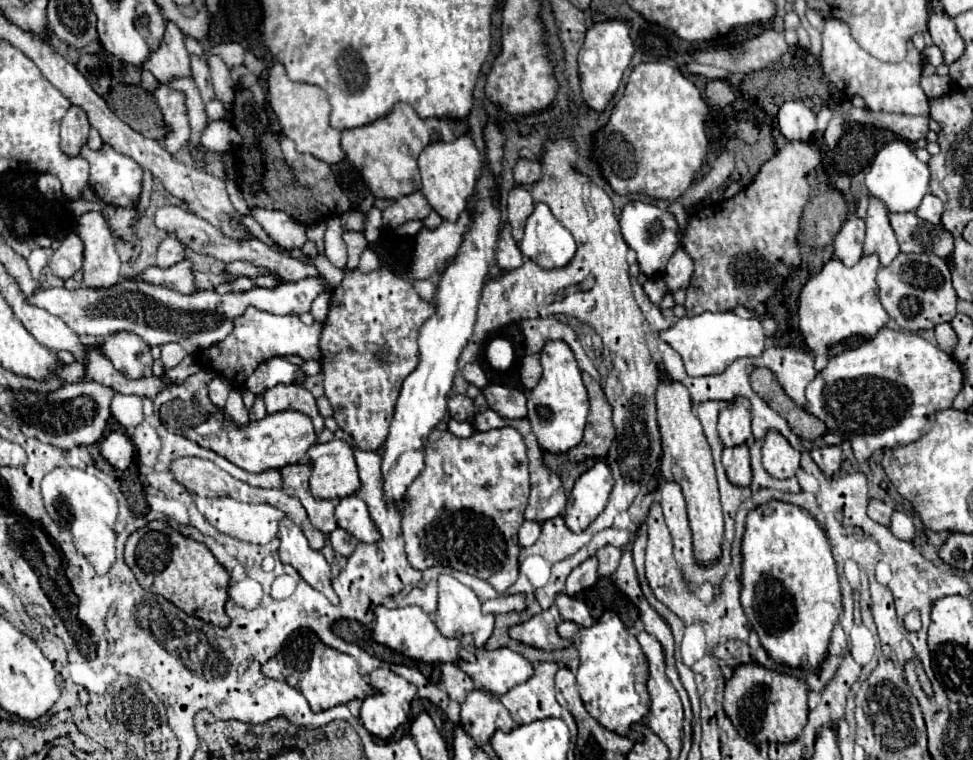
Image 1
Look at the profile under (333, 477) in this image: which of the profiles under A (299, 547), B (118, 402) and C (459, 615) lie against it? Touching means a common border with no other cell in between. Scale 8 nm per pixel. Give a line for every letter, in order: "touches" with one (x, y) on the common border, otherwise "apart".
A: apart
B: apart
C: apart

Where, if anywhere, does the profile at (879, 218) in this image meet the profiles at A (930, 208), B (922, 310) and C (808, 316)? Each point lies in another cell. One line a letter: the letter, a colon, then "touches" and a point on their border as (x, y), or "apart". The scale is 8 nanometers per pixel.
A: apart
B: touches (891, 260)
C: touches (876, 256)

